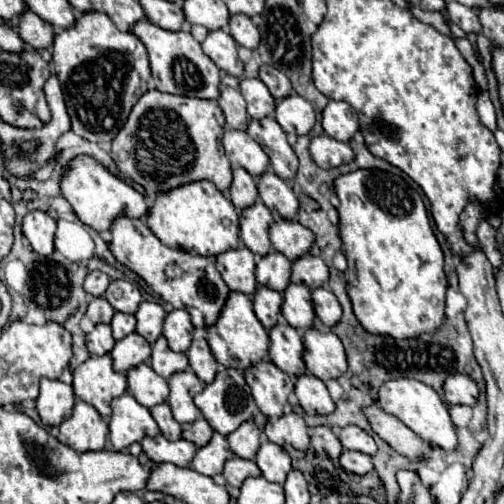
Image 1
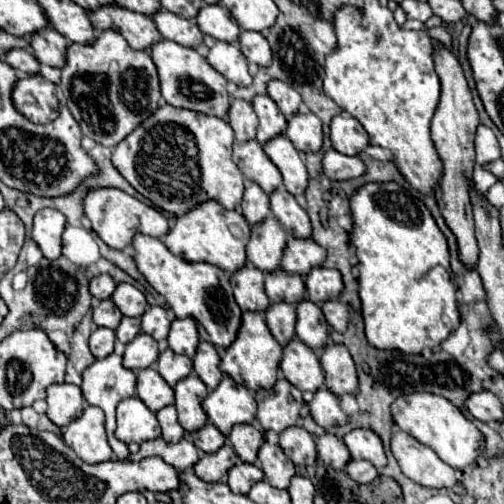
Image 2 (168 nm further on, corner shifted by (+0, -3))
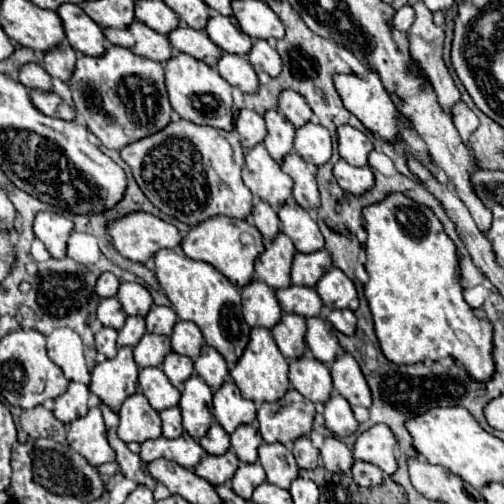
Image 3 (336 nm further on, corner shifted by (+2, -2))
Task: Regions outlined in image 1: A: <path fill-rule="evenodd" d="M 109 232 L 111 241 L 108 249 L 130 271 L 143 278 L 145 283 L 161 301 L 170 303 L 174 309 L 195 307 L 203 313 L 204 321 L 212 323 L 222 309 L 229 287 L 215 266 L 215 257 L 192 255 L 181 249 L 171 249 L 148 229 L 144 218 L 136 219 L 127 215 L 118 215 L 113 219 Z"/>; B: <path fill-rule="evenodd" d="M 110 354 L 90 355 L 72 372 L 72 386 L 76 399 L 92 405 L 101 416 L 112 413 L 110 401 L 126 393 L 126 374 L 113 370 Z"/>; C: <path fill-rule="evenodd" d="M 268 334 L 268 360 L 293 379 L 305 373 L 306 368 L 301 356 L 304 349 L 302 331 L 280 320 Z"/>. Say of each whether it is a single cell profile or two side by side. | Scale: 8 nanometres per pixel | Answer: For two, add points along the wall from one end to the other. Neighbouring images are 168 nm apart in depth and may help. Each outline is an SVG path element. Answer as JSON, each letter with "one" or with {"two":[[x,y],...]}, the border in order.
{"A":"one","B":"one","C":"one"}

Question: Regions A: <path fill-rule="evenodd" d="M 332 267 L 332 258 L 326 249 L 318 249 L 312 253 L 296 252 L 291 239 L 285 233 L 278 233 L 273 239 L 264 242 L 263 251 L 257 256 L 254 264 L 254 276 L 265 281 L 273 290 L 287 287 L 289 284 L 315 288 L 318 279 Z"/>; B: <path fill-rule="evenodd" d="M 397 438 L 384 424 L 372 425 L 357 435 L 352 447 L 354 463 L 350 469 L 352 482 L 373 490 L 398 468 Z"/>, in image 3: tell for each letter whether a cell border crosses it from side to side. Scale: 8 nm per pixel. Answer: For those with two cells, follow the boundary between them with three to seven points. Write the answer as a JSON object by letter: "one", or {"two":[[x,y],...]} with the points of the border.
{"A":{"two":[[295,251],[292,256],[289,272],[289,278],[292,283]]},"B":{"two":[[354,460],[364,460],[376,465],[385,477]]}}

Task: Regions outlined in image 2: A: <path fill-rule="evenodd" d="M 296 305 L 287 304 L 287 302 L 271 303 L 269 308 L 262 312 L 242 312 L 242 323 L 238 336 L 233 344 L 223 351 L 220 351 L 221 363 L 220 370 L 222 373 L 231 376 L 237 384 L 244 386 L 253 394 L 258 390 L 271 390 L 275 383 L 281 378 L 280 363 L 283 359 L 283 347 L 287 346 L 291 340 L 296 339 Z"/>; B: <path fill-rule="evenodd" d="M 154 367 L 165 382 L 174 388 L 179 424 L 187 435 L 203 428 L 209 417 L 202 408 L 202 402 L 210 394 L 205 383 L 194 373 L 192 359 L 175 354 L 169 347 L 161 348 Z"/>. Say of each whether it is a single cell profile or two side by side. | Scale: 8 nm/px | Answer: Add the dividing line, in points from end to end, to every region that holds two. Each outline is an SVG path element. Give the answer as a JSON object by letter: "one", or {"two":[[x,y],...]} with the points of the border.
{"A":{"two":[[264,313],[266,326],[274,339],[282,347]]},"B":{"two":[[193,371],[183,377],[174,387]]}}

